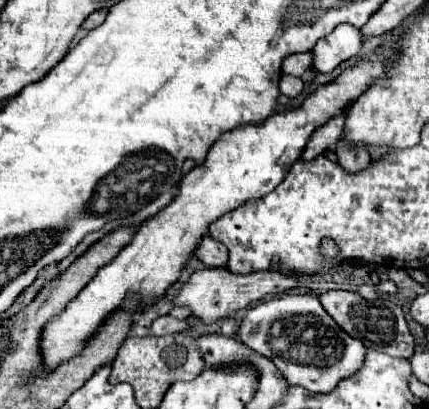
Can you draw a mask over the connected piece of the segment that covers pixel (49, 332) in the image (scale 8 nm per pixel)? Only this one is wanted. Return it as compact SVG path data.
M394 31L394 39L376 53L368 55L354 67L346 69L338 79L312 93L296 111L276 113L262 125L246 125L226 133L226 137L220 137L218 143L212 145L206 161L182 177L174 201L160 209L154 217L146 219L136 231L134 239L118 253L118 257L104 265L82 289L82 293L70 301L68 309L64 309L64 313L46 325L40 343L46 367L54 369L62 361L82 351L90 333L96 333L98 325L108 317L108 313L122 305L126 293L140 291L142 307L148 303L150 295L164 295L168 285L180 277L184 263L192 257L200 239L208 233L208 225L224 213L240 207L244 201L262 197L276 189L290 165L300 157L312 131L324 125L330 117L338 115L344 107L352 105L358 95L370 87L370 83L382 77L392 57L396 37L398 31Z

